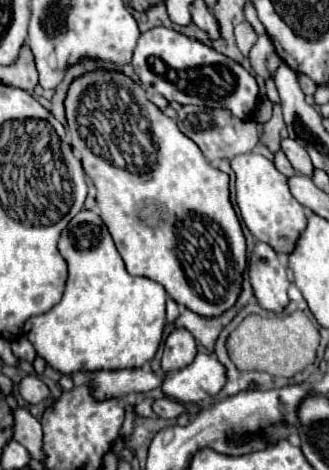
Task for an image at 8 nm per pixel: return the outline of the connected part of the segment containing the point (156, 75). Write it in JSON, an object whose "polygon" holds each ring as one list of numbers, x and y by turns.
{"polygon":[[158,26,144,32,134,50,132,66,140,76,148,94,162,94,168,102,196,104,206,108,228,108,234,116,242,120,252,118,258,104,258,86,252,74,248,74,240,64,218,54,198,40,174,32,170,28]]}

